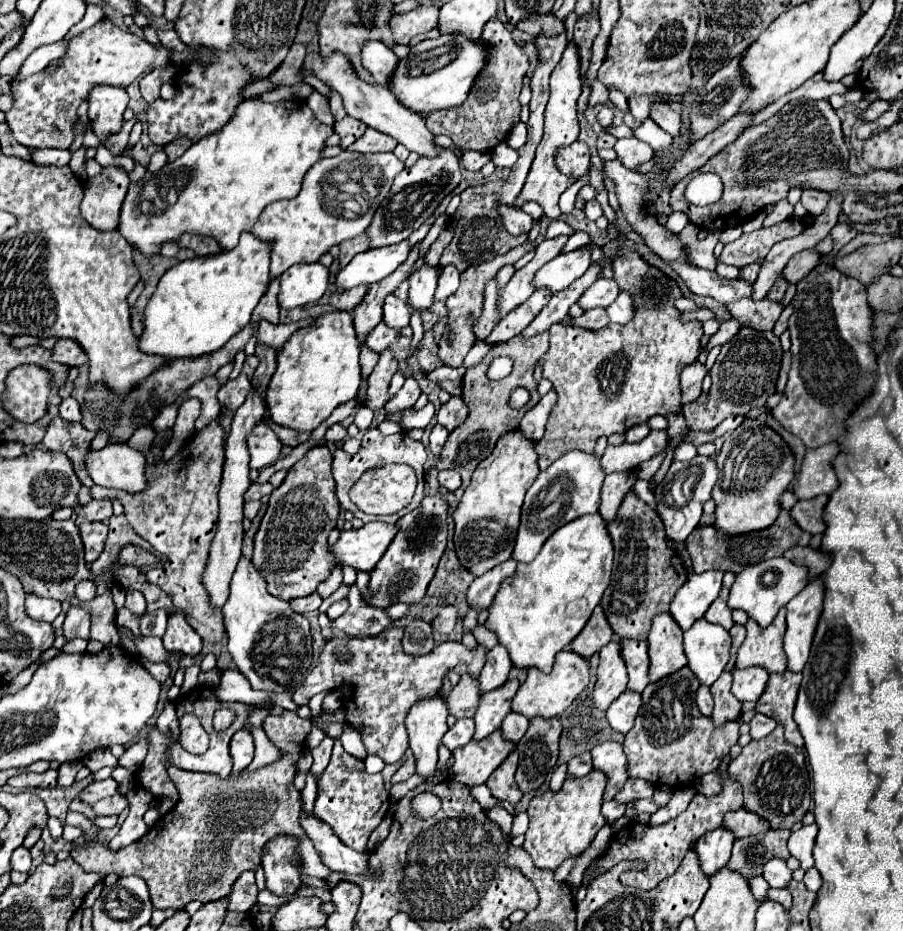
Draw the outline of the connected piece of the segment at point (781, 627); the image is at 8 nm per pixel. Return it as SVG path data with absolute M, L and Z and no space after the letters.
M785 608L779 610L775 620L767 628L759 628L753 620L745 624L747 638L737 652L737 668L761 666L767 672L783 674L787 668L787 658L783 652L785 634Z

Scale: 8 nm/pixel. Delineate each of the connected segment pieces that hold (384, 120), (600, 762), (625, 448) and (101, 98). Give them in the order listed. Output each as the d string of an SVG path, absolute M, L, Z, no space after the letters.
M319 52L315 54L307 54L303 68L307 68L309 72L313 72L317 78L321 78L325 84L329 84L333 90L337 90L343 98L343 106L345 112L357 120L361 120L365 126L375 128L383 134L393 136L399 144L403 144L409 152L415 152L419 156L427 156L433 158L437 156L437 144L435 144L435 136L427 130L425 120L421 116L415 116L415 112L407 112L407 108L403 108L395 96L391 96L391 92L387 92L385 86L371 86L363 80L359 80L353 74L353 68L349 64L349 60L345 60L343 54L331 54L327 58L323 58Z
M603 742L597 744L591 750L593 768L601 770L607 776L607 786L603 800L611 800L619 788L623 786L623 780L627 780L627 758L623 756L623 746L617 742Z
M651 430L651 434L637 442L637 444L621 444L621 446L607 446L603 458L601 458L601 470L605 474L611 472L631 472L641 462L663 454L667 448L667 432L663 430Z
M93 88L89 96L89 120L91 130L105 142L107 136L117 134L123 126L123 112L129 104L129 96L121 88Z

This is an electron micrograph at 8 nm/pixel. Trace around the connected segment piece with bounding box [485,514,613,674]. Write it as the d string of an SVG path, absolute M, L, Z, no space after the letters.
M599 514L581 516L579 520L565 524L563 528L559 528L559 532L553 532L547 538L547 544L543 544L533 562L517 564L515 574L509 576L495 594L485 622L485 626L497 634L499 644L507 648L515 668L539 668L545 674L551 672L555 654L571 644L571 640L583 630L583 624L587 624L593 608L599 604L611 580L611 566L611 538L607 536L607 526Z

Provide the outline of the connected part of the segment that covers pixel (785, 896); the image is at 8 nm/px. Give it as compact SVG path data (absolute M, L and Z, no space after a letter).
M771 888L771 890L769 890L769 900L783 904L783 908L787 908L787 910L791 908L791 892L789 892L787 888L783 888L783 890Z

